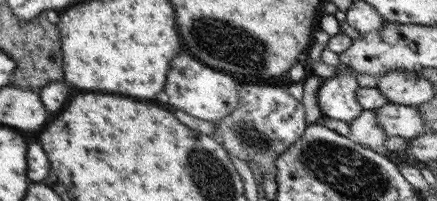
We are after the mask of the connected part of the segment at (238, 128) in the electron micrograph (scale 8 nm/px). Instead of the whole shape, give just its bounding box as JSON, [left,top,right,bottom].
[214,86,304,180]

